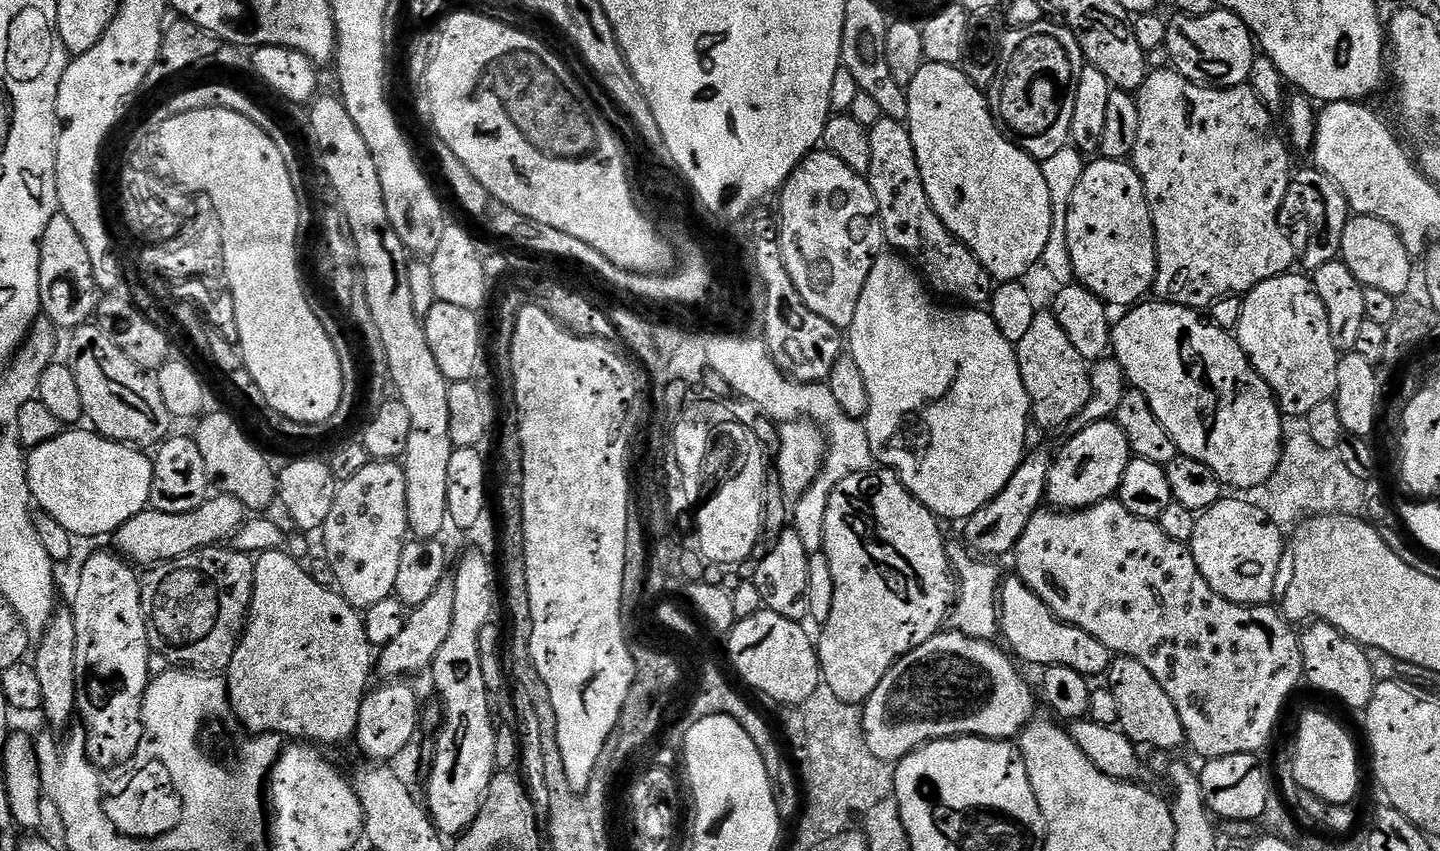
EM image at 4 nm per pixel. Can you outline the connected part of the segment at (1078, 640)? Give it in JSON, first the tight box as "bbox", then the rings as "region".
{"bbox":[998,574,1114,678],"region":[[[1015,574],[1005,575],[1001,579],[998,611],[999,635],[1004,635],[1003,643],[1017,661],[1040,664],[1041,669],[1070,666],[1070,670],[1078,670],[1078,674],[1089,678],[1103,677],[1112,664],[1114,653],[1106,650],[1098,638],[1086,634],[1086,630],[1078,630],[1078,626],[1059,620],[1050,606],[1046,606],[1046,602],[1042,602],[1042,598],[1038,598],[1038,594],[1034,594],[1034,590],[1030,590],[1030,586],[1026,586],[1026,582],[1022,582]]]}

